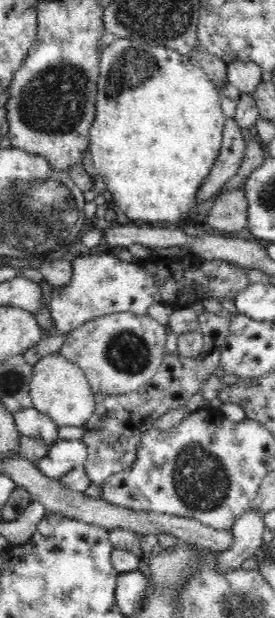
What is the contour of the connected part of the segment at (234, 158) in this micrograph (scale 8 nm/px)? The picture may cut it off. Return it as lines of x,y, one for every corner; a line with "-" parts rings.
228,118
225,121
220,152
209,176
203,180
203,186
197,190
195,205
220,193
223,186
239,172
246,153
246,142
241,129
237,119

